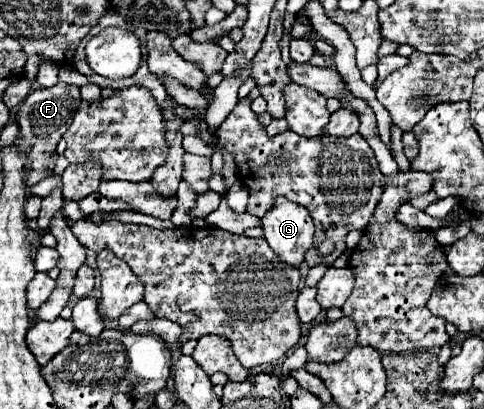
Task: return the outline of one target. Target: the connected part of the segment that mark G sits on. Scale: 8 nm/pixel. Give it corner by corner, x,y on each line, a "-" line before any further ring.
275,199
271,211
267,211
267,215
261,217
261,229
263,229
263,237
267,239
267,243
271,245
271,249
289,265
299,267
305,259
305,253
316,246
322,257
330,254
334,250
334,244
325,240
319,245
313,242
313,219
307,213
305,207
289,201
289,199

